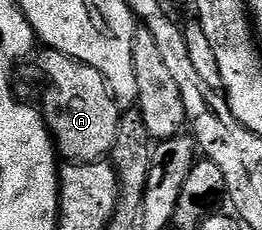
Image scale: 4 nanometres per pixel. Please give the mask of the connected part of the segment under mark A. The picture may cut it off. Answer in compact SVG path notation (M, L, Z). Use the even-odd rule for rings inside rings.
M47 49L42 53L44 55L39 59L39 75L43 78L41 110L55 141L56 152L73 163L93 163L110 156L121 108L101 73L60 51Z

